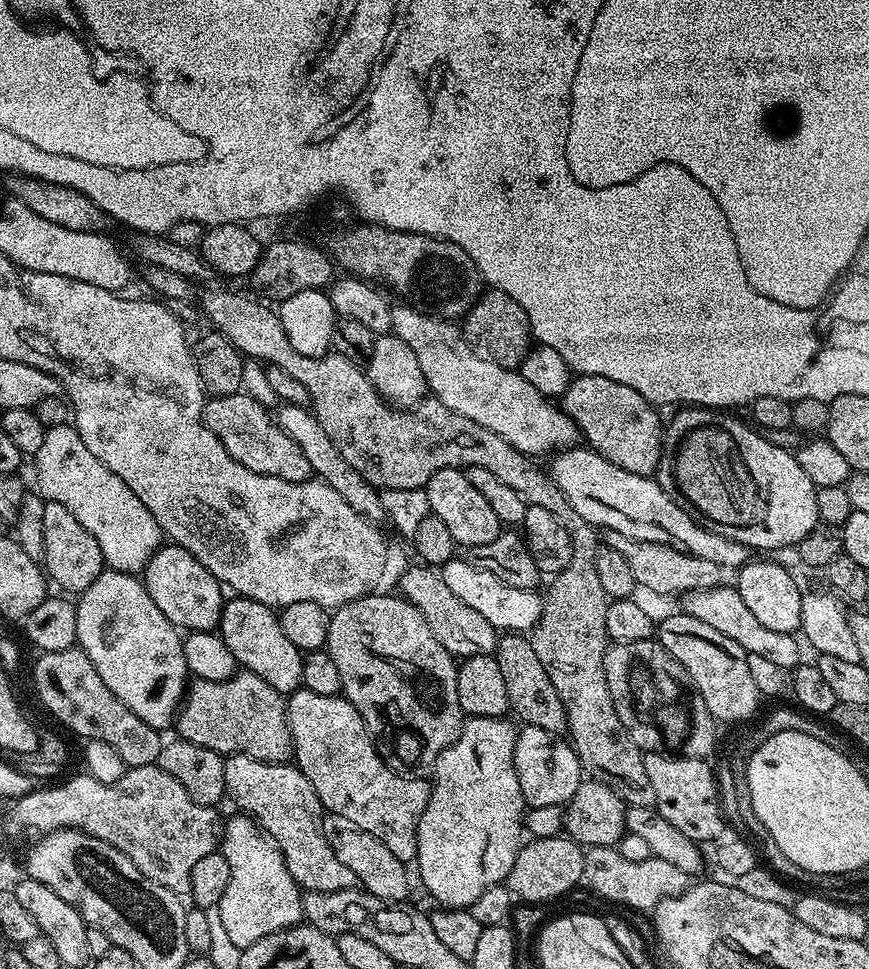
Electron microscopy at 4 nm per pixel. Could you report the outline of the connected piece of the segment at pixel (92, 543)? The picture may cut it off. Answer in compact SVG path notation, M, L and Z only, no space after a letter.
M53 500L45 503L42 510L42 531L46 533L46 554L42 567L47 579L55 587L57 584L58 587L65 588L60 589L65 593L79 594L86 590L86 586L90 586L90 582L94 582L94 578L98 578L98 574L106 570L98 538L94 538L94 534L90 534L90 530L86 530L86 526L82 526L82 522L78 522L78 518L74 518L74 514L66 510L66 506Z

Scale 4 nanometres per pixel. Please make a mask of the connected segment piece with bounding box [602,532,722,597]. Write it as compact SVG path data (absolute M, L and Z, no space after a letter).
M604 532L603 543L609 548L618 550L626 562L630 562L630 570L634 570L634 578L641 589L657 592L660 596L676 596L690 592L698 592L705 588L715 588L721 583L722 569L714 566L706 558L691 556L679 548L671 548L668 544L654 542L638 542L634 538L626 538L626 534Z

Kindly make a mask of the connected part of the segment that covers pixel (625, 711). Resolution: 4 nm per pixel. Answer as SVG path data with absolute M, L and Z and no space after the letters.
M651 639L640 641L626 641L624 643L609 643L606 654L604 655L604 669L606 670L606 686L610 686L610 698L614 702L614 710L618 714L618 718L622 722L622 726L628 732L628 737L638 745L644 752L664 752L683 753L685 756L699 756L701 758L711 757L711 752L716 748L716 728L717 721L712 719L712 715L706 710L706 706L702 702L702 698L691 687L690 681L684 675L683 668L679 667L675 660L664 651L663 648L657 646Z

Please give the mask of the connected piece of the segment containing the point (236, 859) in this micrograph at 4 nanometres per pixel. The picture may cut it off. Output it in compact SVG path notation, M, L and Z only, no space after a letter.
M235 814L222 828L222 851L230 862L230 882L222 894L223 929L234 945L249 948L258 938L266 938L286 928L294 928L304 920L304 898L300 885L294 882L280 853L280 847L251 816Z

